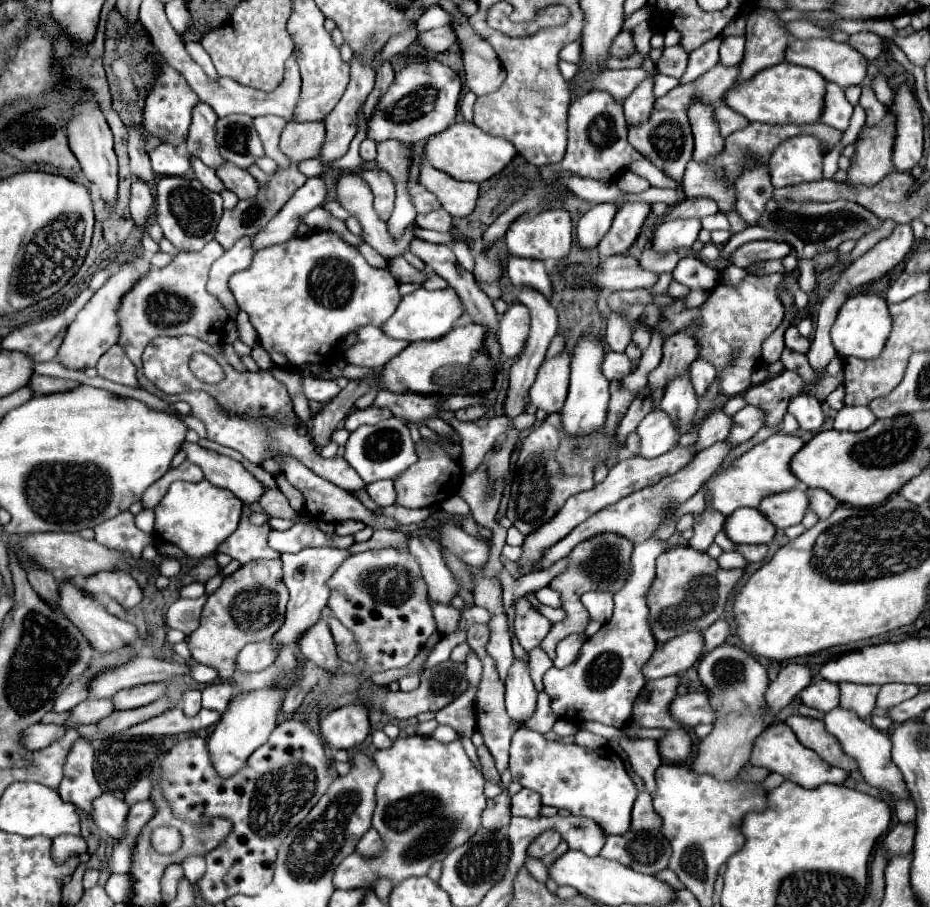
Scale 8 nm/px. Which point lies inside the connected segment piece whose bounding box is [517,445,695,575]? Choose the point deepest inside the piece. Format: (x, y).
(630, 475)

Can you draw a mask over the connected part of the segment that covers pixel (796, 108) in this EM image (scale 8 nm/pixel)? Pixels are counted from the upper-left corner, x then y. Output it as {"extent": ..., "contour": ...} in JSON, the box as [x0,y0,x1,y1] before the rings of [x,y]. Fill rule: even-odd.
{"extent":[723,63,825,123],"contour":[[[779,63],[769,69],[755,73],[751,79],[733,85],[723,101],[737,113],[741,113],[747,121],[759,123],[815,123],[823,109],[823,93],[825,93],[825,79],[807,67],[799,67],[793,63]]]}

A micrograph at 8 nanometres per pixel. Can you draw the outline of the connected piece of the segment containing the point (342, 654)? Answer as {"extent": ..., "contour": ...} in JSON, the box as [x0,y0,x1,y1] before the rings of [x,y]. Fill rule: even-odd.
{"extent":[327,617,359,663],"contour":[[[329,617],[327,623],[331,627],[339,659],[343,659],[347,663],[357,663],[359,655],[357,655],[357,645],[355,645],[351,631],[347,631],[347,627],[343,627],[343,623],[339,623],[339,619],[335,619],[335,617]]]}

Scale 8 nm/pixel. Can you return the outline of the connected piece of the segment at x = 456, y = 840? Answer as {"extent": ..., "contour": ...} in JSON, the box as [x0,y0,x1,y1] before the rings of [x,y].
{"extent":[333,735,487,889],"contour":[[[427,735],[397,737],[391,749],[375,753],[375,763],[381,769],[383,777],[377,785],[377,807],[373,813],[373,827],[383,839],[383,851],[375,859],[367,859],[359,853],[345,857],[333,875],[333,885],[337,889],[357,889],[365,885],[371,887],[377,879],[391,879],[393,883],[397,883],[413,875],[427,875],[429,867],[435,861],[443,861],[455,847],[467,843],[467,839],[471,839],[477,833],[481,823],[481,811],[487,803],[483,793],[485,779],[463,751],[461,741],[445,745]]]}

